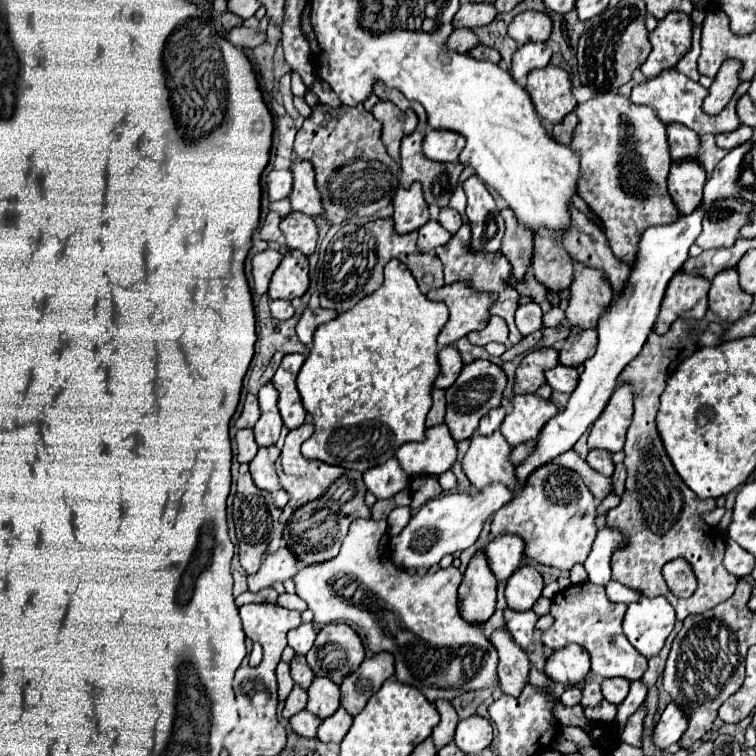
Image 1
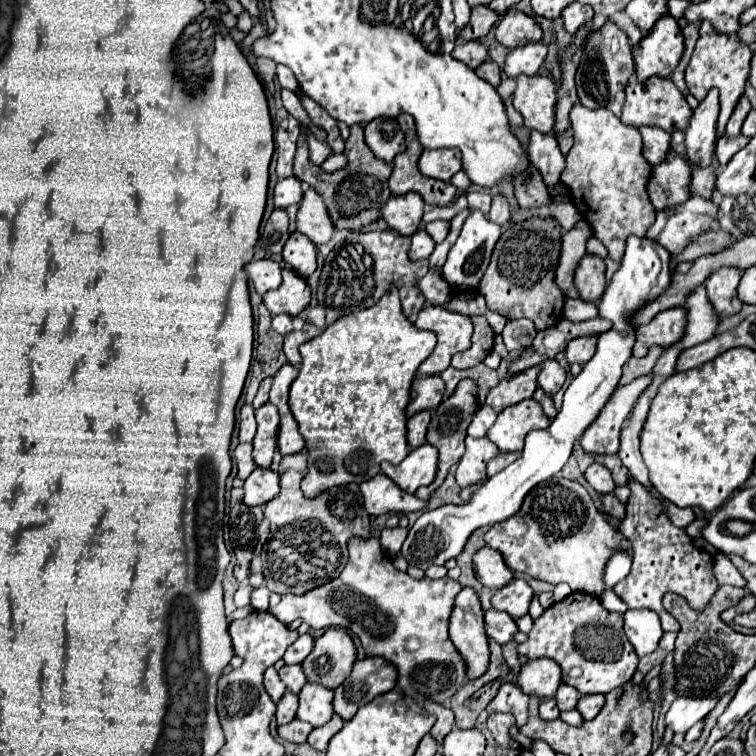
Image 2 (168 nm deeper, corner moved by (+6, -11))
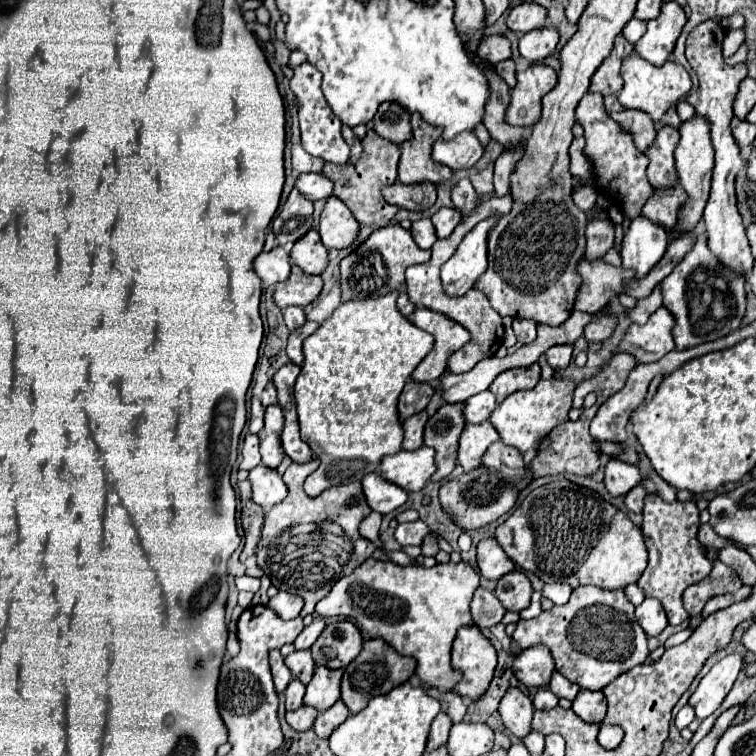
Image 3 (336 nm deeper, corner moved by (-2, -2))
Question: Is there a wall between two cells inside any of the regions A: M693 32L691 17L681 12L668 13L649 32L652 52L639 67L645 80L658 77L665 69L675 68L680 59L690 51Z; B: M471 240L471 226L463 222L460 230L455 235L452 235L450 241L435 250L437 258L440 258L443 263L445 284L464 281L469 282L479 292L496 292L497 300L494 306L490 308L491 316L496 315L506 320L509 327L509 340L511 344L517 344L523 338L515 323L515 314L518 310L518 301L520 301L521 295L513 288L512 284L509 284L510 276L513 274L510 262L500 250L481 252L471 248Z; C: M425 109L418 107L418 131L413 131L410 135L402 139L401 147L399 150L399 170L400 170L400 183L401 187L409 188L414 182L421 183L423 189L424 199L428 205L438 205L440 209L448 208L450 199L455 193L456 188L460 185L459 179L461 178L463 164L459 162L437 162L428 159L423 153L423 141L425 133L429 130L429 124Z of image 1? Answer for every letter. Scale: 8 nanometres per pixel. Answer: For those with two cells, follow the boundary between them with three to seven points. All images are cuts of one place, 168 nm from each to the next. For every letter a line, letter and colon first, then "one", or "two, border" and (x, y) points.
A: one
B: one
C: one

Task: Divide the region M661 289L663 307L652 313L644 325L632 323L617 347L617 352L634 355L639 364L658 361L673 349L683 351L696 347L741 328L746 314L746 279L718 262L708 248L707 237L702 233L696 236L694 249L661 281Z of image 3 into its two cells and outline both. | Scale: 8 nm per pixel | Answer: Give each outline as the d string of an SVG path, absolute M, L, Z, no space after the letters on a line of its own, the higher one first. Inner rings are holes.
M702 233L696 236L694 249L661 281L661 289L663 306L674 315L672 336L677 351L720 339L741 328L742 318L746 314L746 279L718 262L708 248L707 237Z
M660 307L648 318L644 325L632 323L622 338L617 352L631 353L639 364L658 361L663 355L675 349L672 330L675 326L674 315Z

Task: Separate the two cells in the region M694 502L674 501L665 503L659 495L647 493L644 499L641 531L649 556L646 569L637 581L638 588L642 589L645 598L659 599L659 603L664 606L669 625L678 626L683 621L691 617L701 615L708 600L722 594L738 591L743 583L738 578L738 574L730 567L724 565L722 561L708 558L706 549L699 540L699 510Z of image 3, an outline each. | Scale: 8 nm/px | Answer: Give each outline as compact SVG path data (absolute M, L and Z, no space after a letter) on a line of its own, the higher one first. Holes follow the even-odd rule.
M647 493L644 499L641 531L649 556L646 569L637 581L645 598L659 599L664 606L669 625L678 626L688 619L683 607L682 594L689 585L694 585L712 575L714 561L706 555L699 540L699 510L694 502L674 501L665 503L659 495Z
M715 560L712 575L707 579L689 585L683 591L683 607L688 612L689 618L701 615L708 600L722 594L738 591L743 583L738 574L722 561Z

